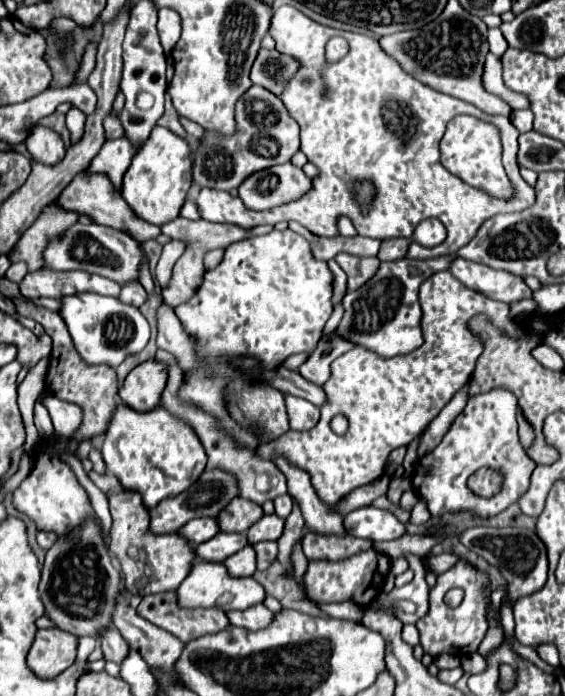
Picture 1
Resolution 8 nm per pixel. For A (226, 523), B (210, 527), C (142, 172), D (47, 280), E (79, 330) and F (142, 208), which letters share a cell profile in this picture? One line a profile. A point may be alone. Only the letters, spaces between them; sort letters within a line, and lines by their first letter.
A
B
C F
D
E

